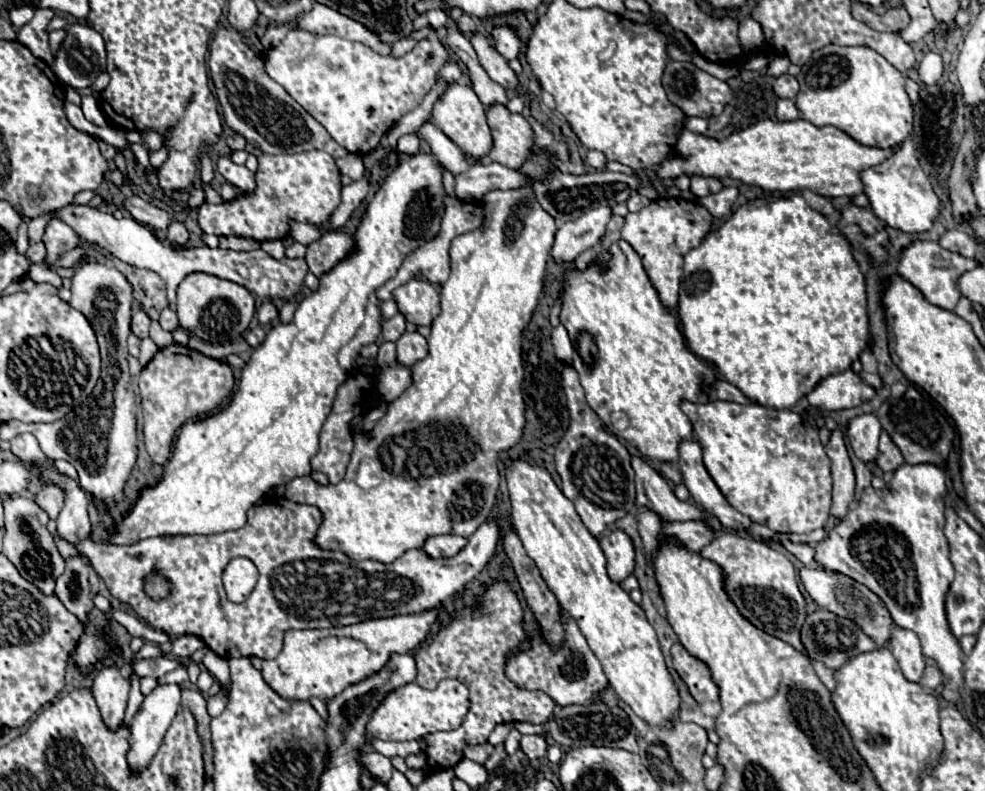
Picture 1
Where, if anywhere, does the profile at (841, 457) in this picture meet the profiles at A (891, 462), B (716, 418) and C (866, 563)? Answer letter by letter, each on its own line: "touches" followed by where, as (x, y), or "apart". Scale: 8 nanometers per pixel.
A: apart
B: touches (831, 480)
C: touches (845, 516)

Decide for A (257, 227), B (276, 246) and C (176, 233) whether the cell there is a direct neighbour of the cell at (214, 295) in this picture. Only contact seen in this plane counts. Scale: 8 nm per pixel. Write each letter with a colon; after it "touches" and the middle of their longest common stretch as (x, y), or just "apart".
A: apart
B: apart
C: apart

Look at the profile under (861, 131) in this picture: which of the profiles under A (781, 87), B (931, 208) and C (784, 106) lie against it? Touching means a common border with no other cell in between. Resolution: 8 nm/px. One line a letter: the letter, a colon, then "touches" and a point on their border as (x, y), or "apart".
A: touches (799, 87)
B: touches (903, 142)
C: touches (797, 108)

